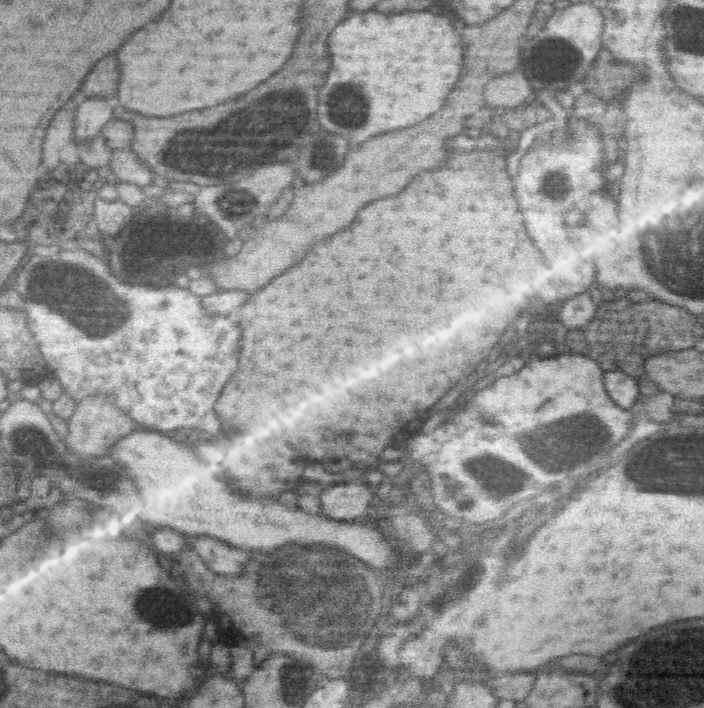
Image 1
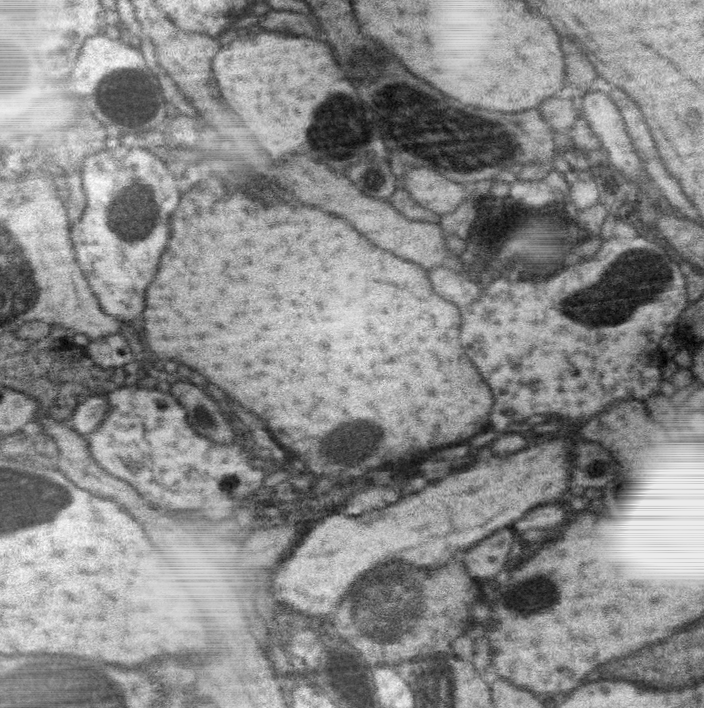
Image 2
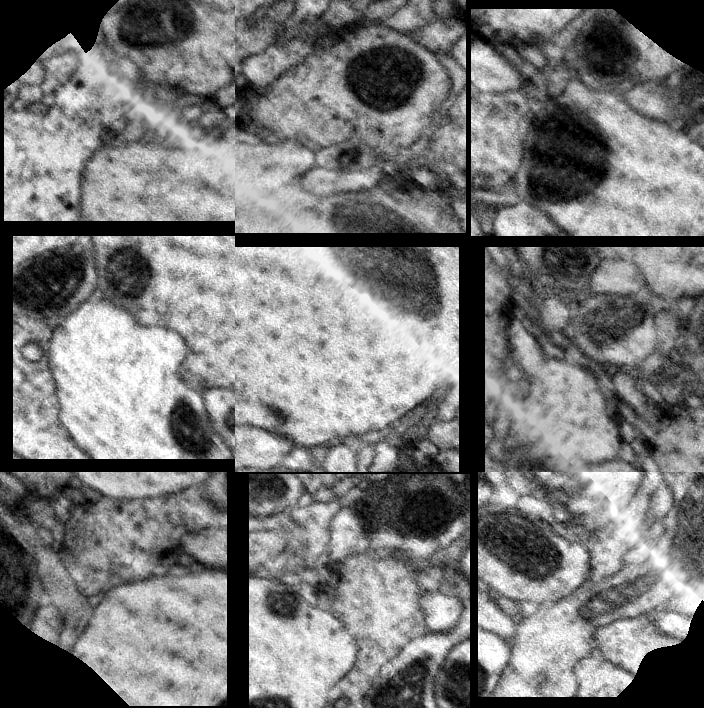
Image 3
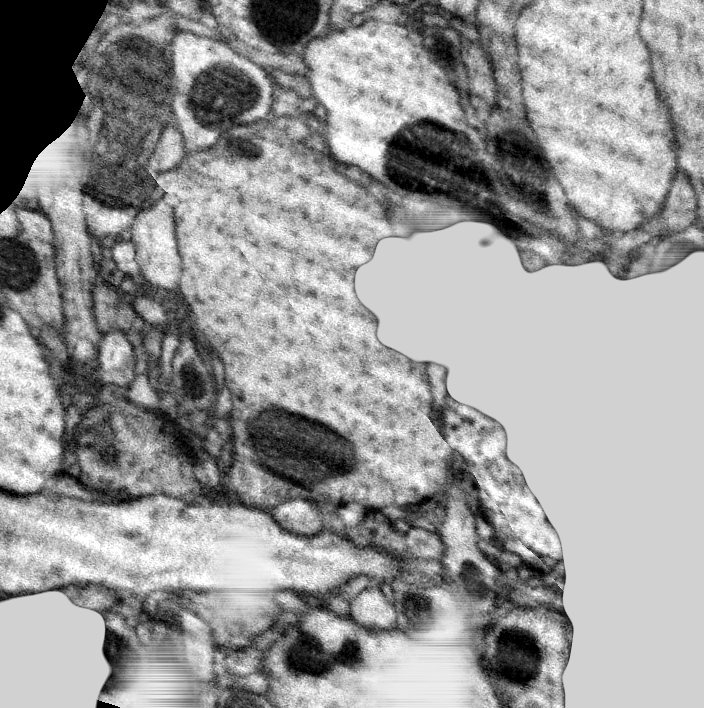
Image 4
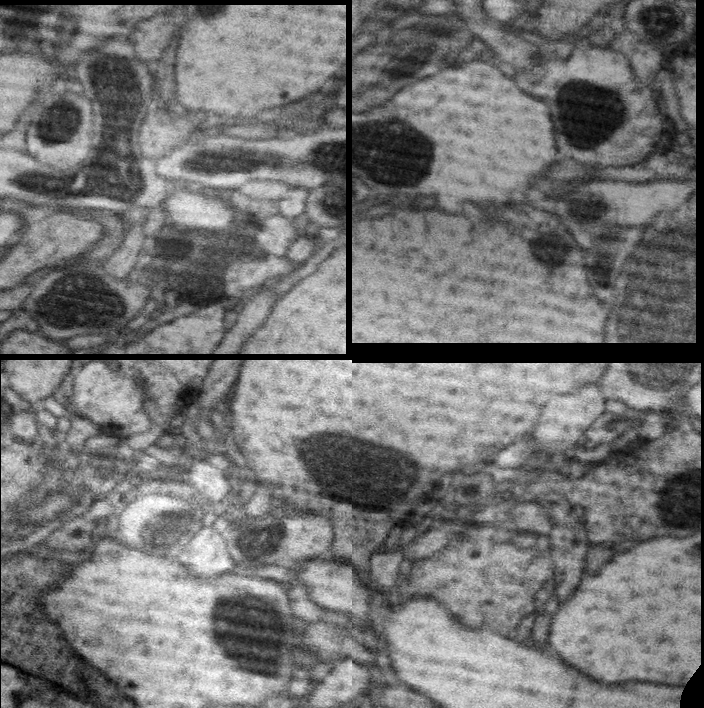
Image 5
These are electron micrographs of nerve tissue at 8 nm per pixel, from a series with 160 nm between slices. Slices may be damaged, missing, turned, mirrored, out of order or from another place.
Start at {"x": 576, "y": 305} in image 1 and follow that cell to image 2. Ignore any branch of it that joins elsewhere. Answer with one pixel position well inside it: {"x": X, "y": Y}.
{"x": 112, "y": 352}

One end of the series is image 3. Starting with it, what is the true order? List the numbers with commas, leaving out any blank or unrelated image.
3, 5, 4, 2, 1

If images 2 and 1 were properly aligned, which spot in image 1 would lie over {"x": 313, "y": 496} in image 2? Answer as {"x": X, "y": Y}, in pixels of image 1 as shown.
{"x": 394, "y": 497}

